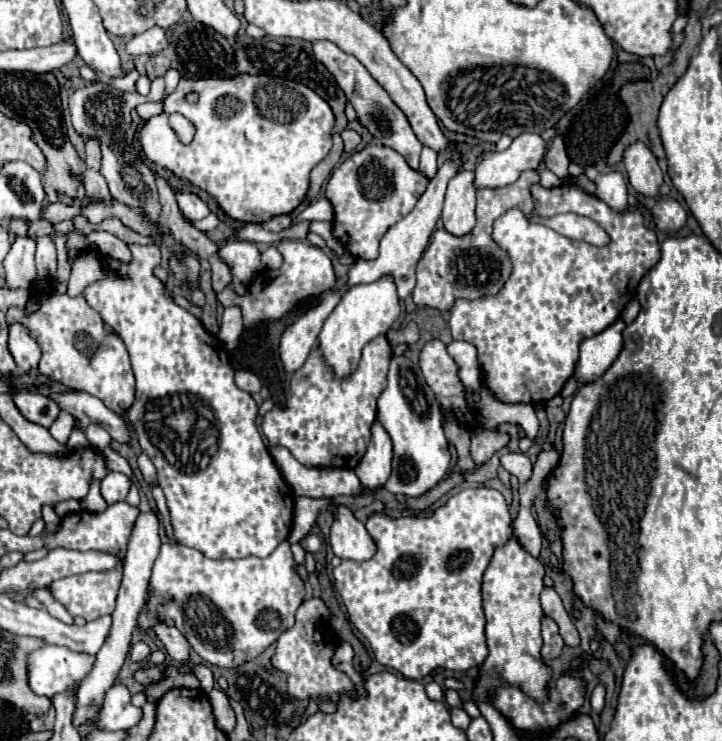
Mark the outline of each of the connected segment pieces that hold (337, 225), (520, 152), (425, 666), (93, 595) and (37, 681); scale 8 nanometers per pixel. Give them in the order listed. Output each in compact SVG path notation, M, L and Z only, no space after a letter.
M367 145L355 155L347 157L325 187L325 197L333 205L333 237L345 245L345 249L359 259L377 259L379 241L403 215L415 209L419 195L427 189L429 179L411 169L407 161L391 147Z
M523 133L513 139L511 147L497 153L483 153L475 167L477 187L505 187L517 181L523 171L537 169L547 153L547 141L539 133Z
M469 487L469 489L463 489L459 491L457 495L449 497L445 505L437 507L433 515L429 517L399 517L399 519L391 519L383 513L373 513L367 521L365 521L365 527L377 547L375 555L363 563L359 561L351 561L351 559L343 559L339 567L333 569L333 579L335 579L335 589L339 591L345 607L347 607L347 613L349 613L349 621L365 635L365 639L369 641L373 653L375 653L375 659L385 665L385 667L393 667L395 671L403 673L407 679L421 679L425 675L429 675L433 669L437 667L445 667L445 669L451 669L451 671L467 671L471 667L477 667L483 663L483 659L487 657L487 643L485 643L485 615L483 615L483 605L481 605L481 577L483 577L483 571L487 569L489 561L491 561L491 555L493 555L493 549L497 545L503 545L505 541L509 541L513 537L511 533L511 515L507 511L507 503L503 499L503 495L495 489L489 489L489 487Z
M121 569L107 573L81 573L55 581L51 585L51 593L71 615L91 621L113 613L119 583Z
M45 645L29 655L29 685L37 695L53 697L89 673L93 655L73 653L67 647Z

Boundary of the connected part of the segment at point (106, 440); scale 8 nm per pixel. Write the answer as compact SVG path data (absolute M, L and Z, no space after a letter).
M89 425L89 427L85 429L85 435L87 435L89 443L91 443L93 447L97 447L99 451L103 451L105 447L109 447L109 443L111 443L109 433L107 433L103 427L99 427L99 425Z

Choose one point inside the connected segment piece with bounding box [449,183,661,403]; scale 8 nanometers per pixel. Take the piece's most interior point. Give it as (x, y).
(561, 291)

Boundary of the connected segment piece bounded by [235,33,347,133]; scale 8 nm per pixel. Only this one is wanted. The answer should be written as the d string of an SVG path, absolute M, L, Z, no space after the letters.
M239 35L235 39L235 67L239 67L239 73L249 73L249 75L273 75L273 77L283 77L291 79L297 83L303 83L311 87L317 95L321 95L333 109L335 113L335 133L341 133L347 127L345 119L345 95L343 91L335 85L331 73L315 59L313 55L313 45L305 39L291 39L291 37L271 37L265 35L261 39L253 39L249 35Z

